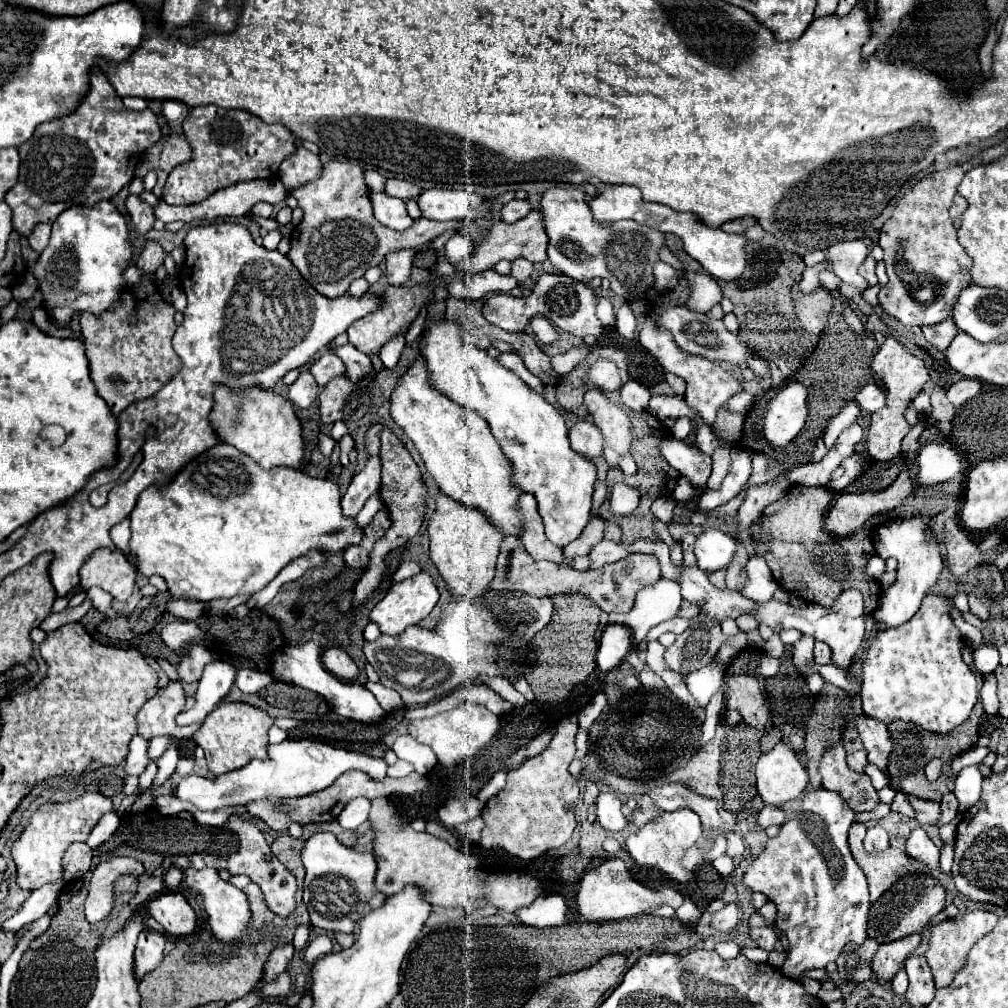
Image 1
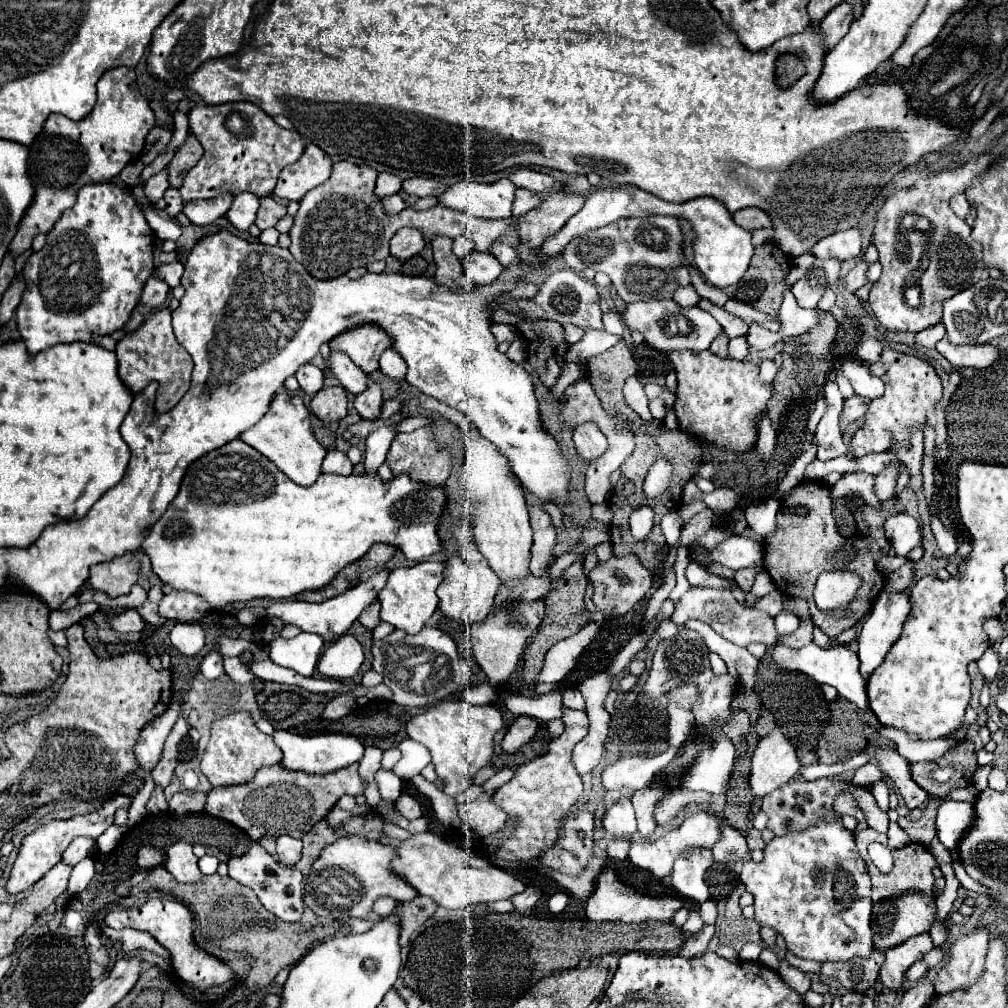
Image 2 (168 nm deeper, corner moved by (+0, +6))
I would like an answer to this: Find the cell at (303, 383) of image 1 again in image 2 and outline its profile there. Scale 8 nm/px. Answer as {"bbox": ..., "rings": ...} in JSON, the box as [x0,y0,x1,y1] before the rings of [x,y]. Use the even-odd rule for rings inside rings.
{"bbox":[294,364,324,394],"rings":[[[304,364],[294,374],[300,382],[300,390],[304,394],[316,394],[324,384],[324,372],[314,364]]]}

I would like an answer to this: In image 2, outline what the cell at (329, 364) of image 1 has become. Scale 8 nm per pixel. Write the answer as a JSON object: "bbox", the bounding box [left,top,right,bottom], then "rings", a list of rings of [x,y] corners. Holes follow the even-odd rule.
{"bbox":[328,352,368,396],"rings":[[[332,352],[328,374],[338,378],[342,386],[354,396],[358,396],[360,392],[364,392],[364,388],[368,388],[366,374],[360,368],[356,368],[344,352]]]}

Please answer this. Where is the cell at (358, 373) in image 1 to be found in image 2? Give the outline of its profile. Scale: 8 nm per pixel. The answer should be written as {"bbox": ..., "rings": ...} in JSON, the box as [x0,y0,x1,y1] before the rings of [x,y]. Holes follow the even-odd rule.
{"bbox":[354,380,382,420],"rings":[[[370,380],[368,390],[362,392],[360,396],[356,396],[354,406],[356,406],[358,414],[364,420],[378,420],[380,414],[382,414],[382,392],[380,392],[380,386]]]}

